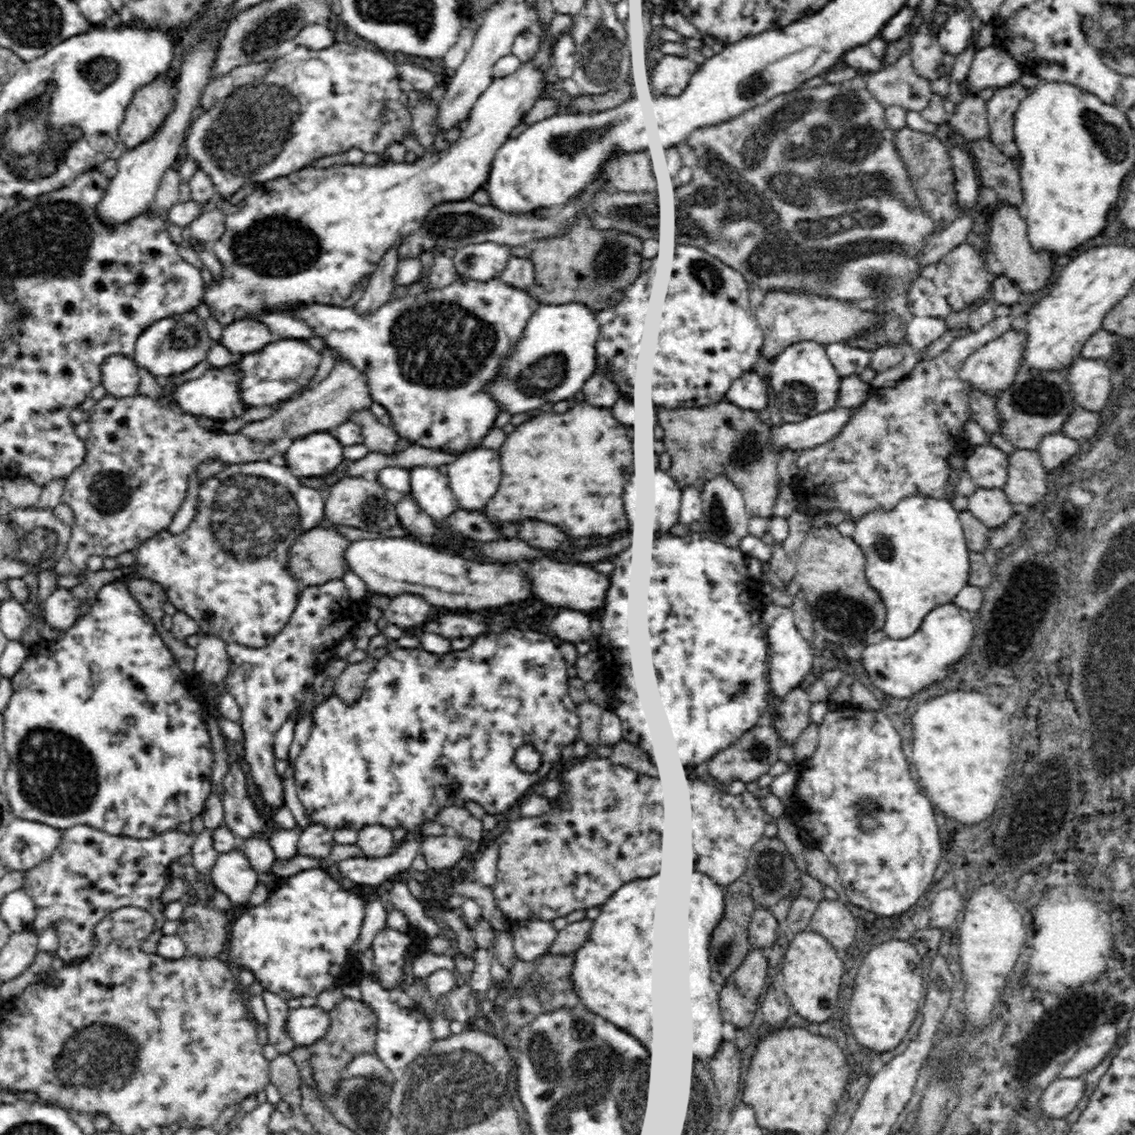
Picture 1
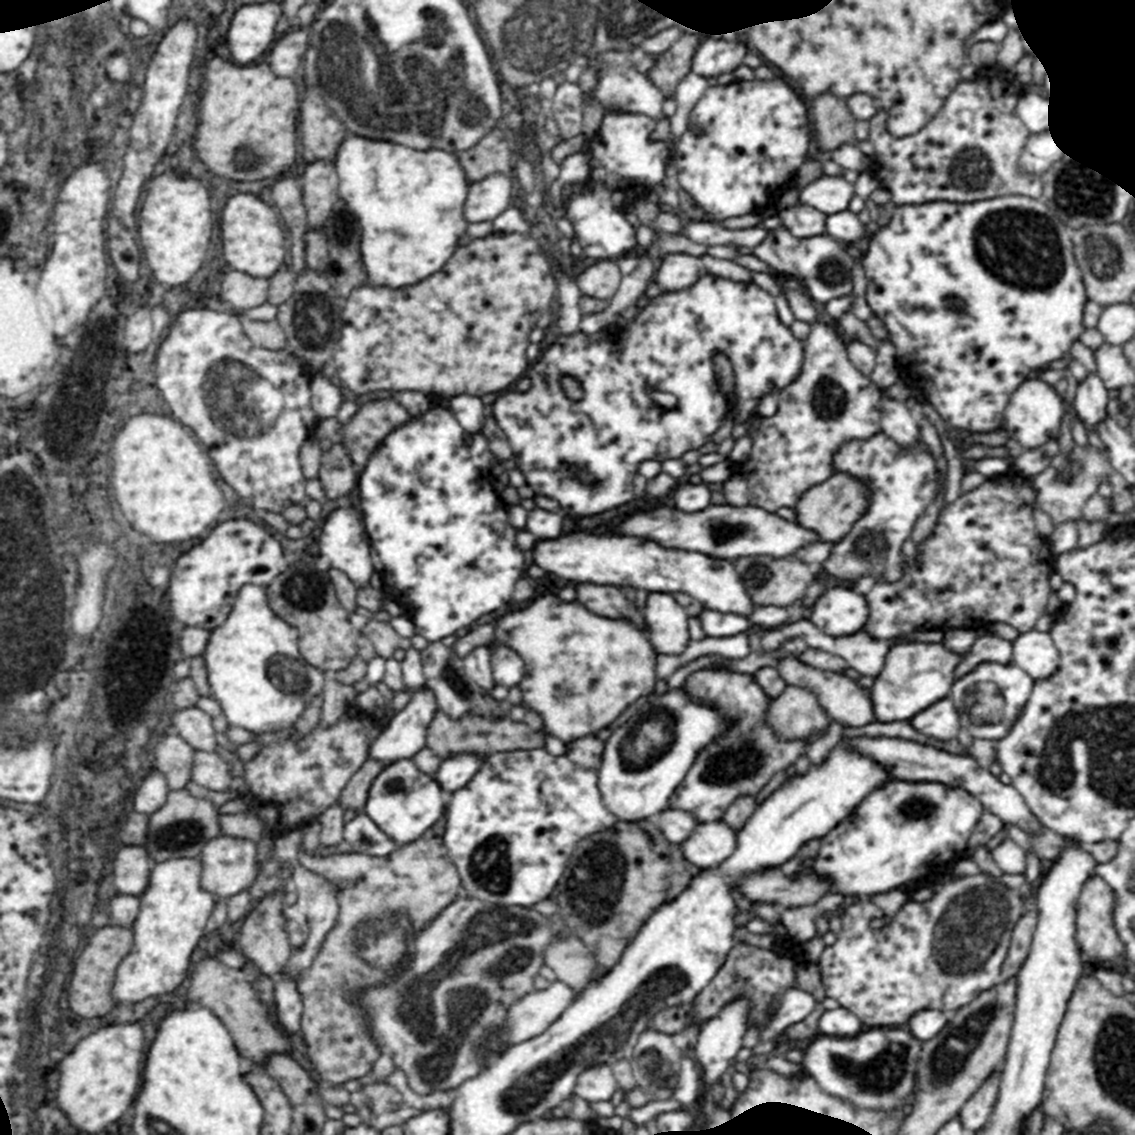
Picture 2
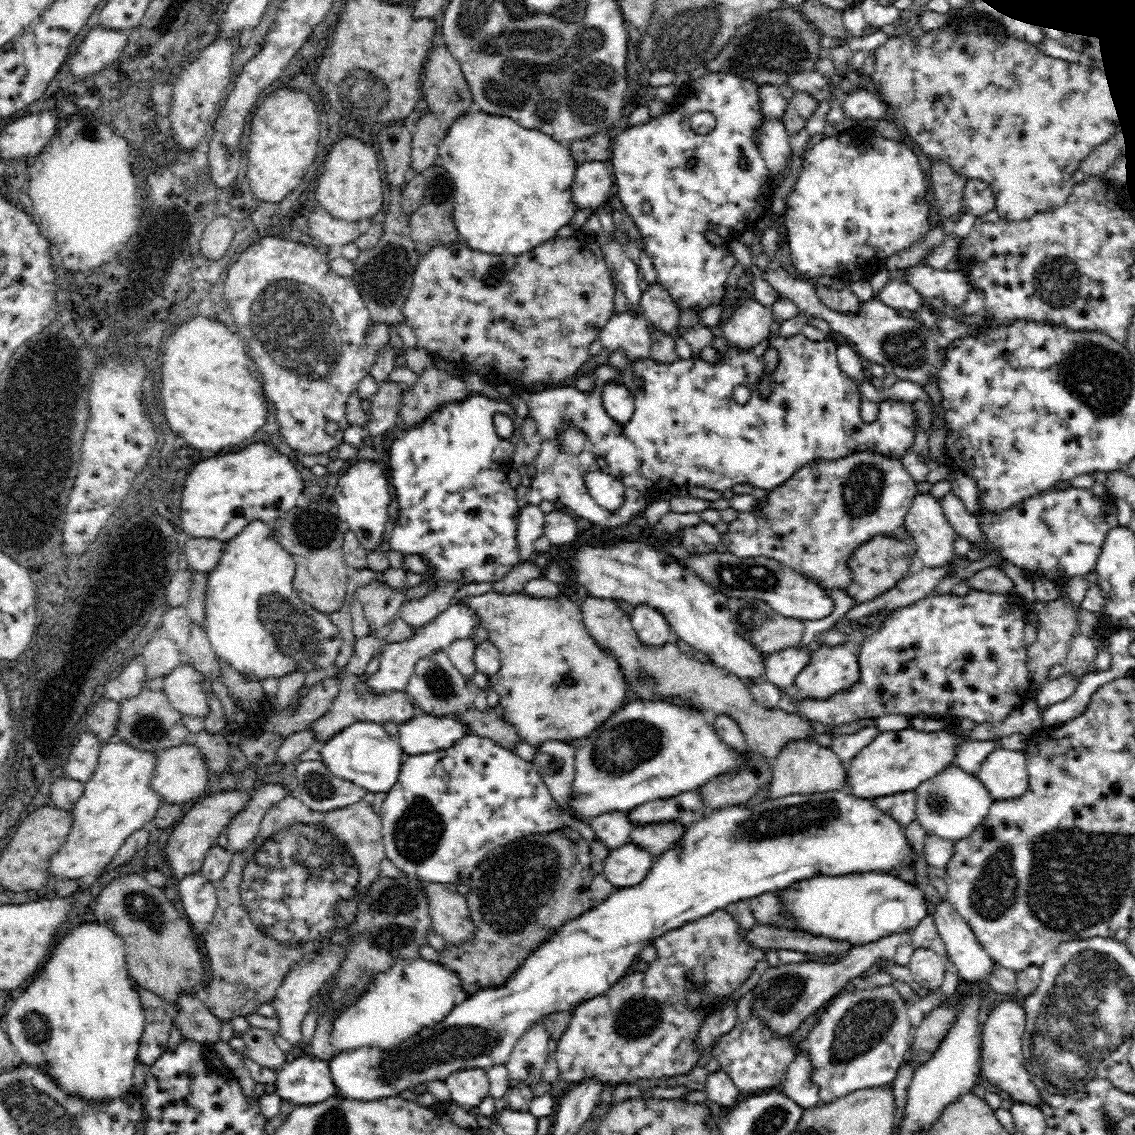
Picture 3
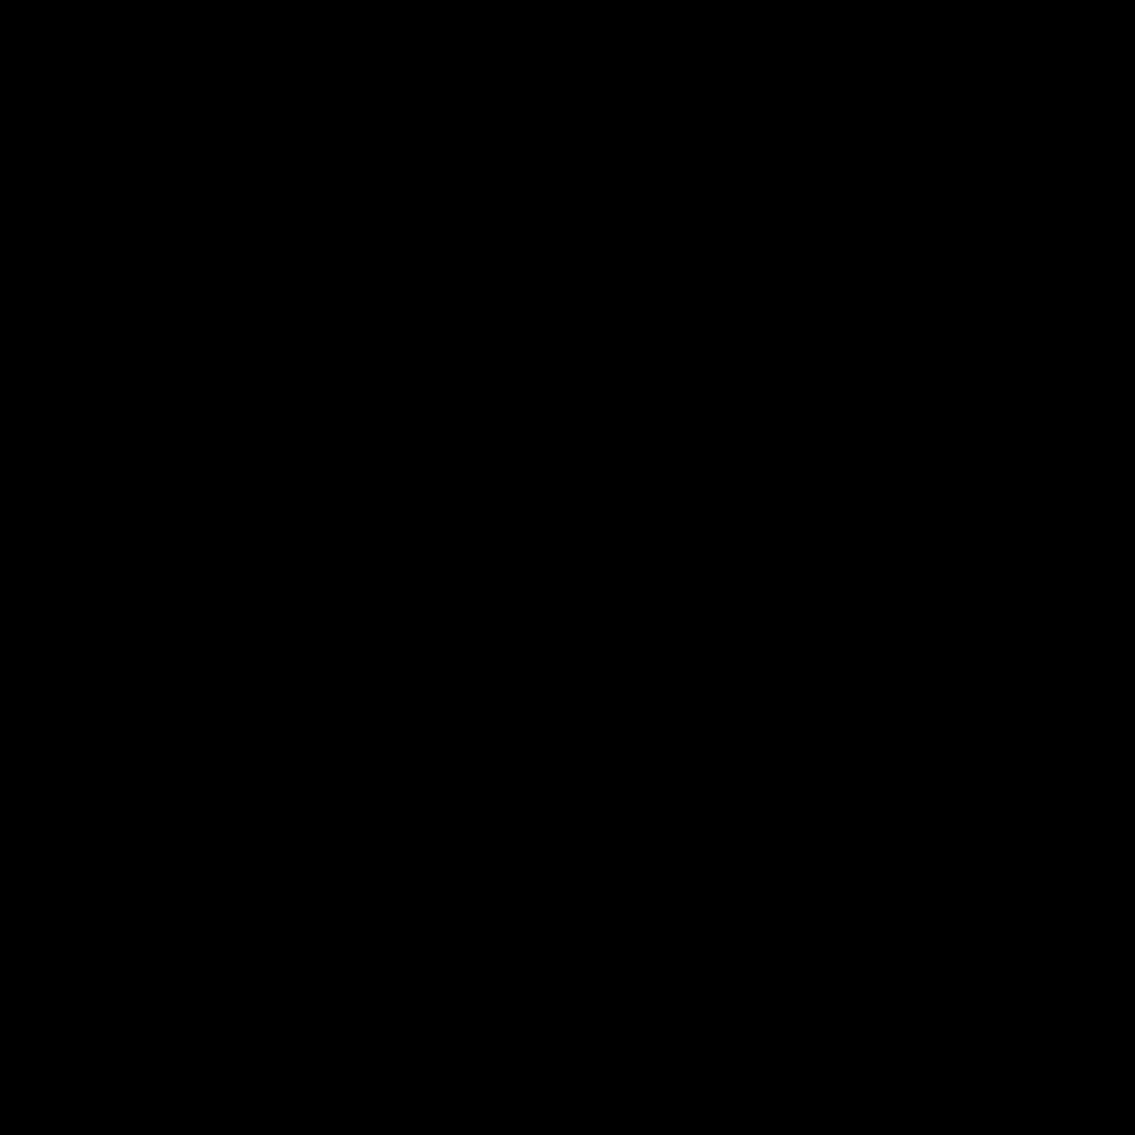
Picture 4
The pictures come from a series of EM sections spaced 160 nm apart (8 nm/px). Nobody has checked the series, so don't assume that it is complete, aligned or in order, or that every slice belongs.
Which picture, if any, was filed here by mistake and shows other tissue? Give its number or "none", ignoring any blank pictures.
none

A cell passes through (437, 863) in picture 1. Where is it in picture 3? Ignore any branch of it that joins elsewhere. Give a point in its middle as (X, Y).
(659, 311)

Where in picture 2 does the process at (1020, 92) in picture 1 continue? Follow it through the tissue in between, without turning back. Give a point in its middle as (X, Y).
(278, 1127)

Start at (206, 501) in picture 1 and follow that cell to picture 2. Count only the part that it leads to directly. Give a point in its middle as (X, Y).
(903, 482)

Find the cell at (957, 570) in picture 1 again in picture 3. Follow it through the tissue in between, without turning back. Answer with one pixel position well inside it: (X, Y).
(255, 621)

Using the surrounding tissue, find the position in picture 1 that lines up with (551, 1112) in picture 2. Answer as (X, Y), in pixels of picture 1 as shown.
(722, 43)

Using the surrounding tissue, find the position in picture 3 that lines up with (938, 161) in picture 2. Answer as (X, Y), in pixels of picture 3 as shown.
(1027, 265)

